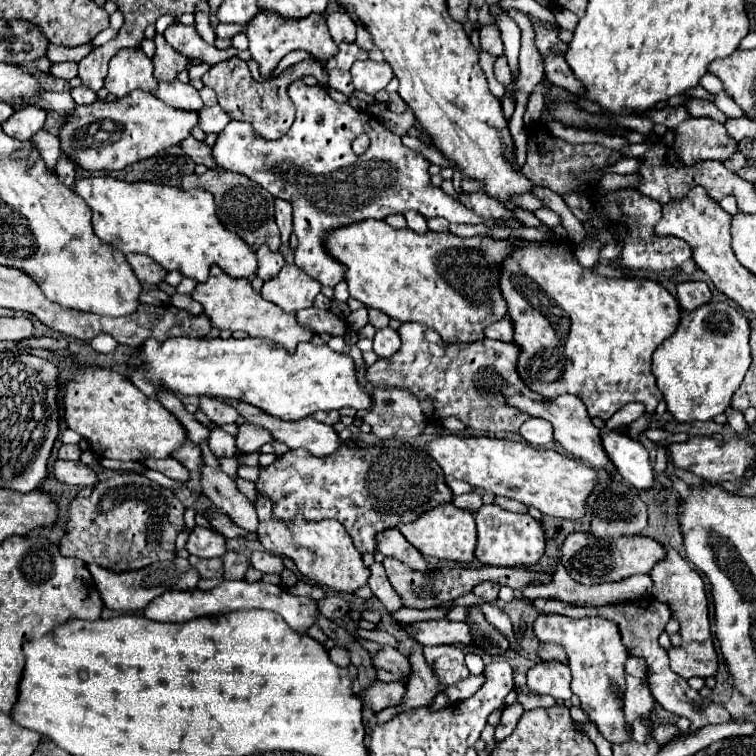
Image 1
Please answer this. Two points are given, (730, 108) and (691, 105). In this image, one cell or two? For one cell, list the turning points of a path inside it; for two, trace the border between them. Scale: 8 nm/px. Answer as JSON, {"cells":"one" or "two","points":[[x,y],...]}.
{"cells":"two","points":[[712,101],[718,106],[718,109],[720,109],[722,113],[725,113],[727,116],[729,116],[729,118]]}

